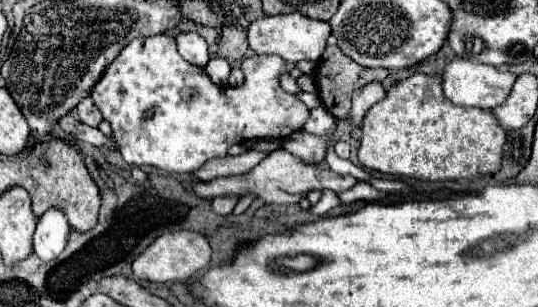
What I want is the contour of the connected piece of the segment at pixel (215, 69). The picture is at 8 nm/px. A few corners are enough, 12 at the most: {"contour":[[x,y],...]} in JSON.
{"contour":[[210,59],[204,71],[216,85],[228,87],[230,63]]}

